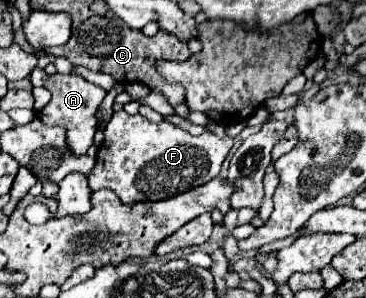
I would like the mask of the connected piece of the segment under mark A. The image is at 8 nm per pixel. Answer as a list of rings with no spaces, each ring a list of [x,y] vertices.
[[[33,69],[31,83],[33,87],[45,87],[53,93],[51,101],[39,111],[39,119],[49,127],[65,127],[69,151],[73,151],[73,155],[85,155],[87,149],[93,145],[93,135],[97,131],[95,113],[97,113],[99,103],[107,95],[107,91],[101,89],[99,85],[85,81],[81,75],[75,75],[75,73],[73,75],[59,75],[59,73],[47,75],[43,69]]]

